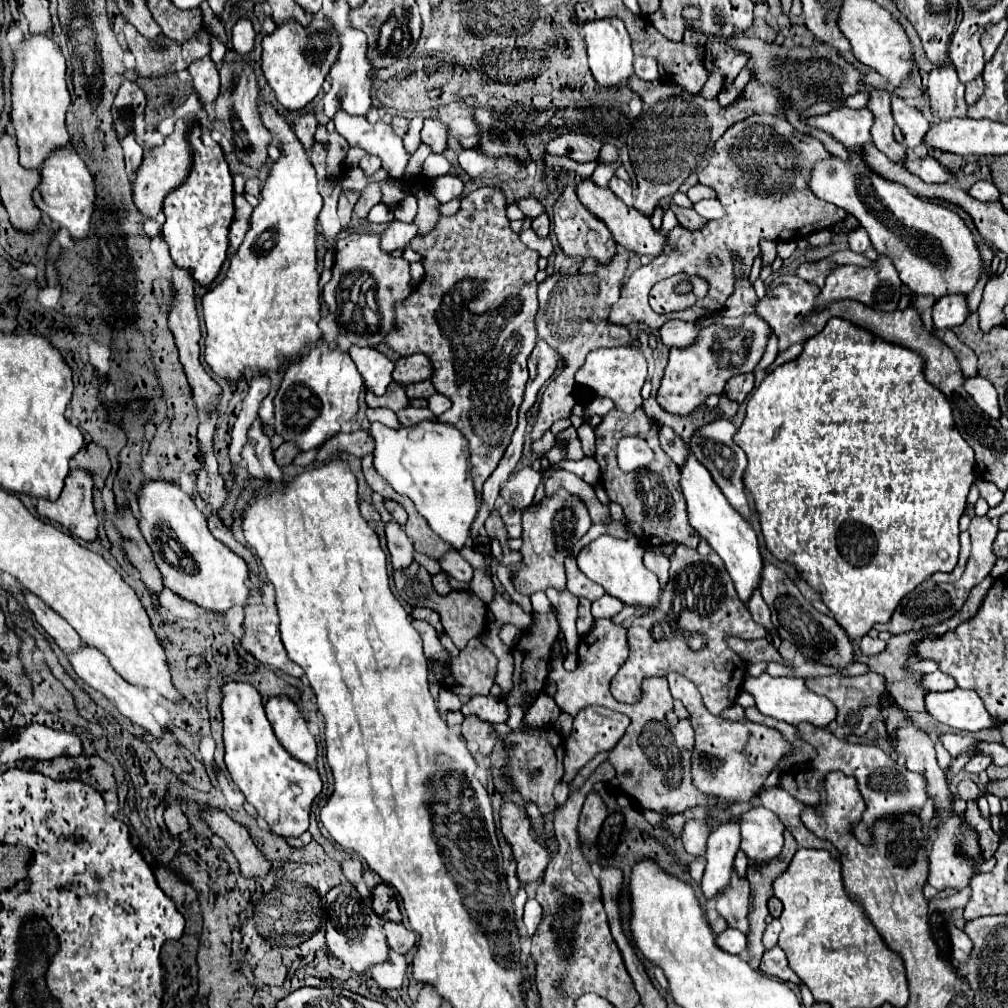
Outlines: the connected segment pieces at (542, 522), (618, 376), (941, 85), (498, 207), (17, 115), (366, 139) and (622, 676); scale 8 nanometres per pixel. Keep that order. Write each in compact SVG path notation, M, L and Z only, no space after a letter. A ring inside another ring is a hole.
M566 489L554 491L550 497L544 497L538 503L532 503L524 509L522 517L522 555L524 555L524 567L518 571L514 587L524 593L532 595L536 591L546 591L548 587L564 589L566 587L566 573L564 573L564 557L574 547L578 539L582 539L590 525L590 515L584 505L584 501Z
M620 345L620 347L602 347L588 353L584 365L576 373L576 383L590 387L596 395L610 397L616 403L616 409L624 413L634 413L642 405L640 389L646 381L646 359L642 351L634 345Z
M954 65L938 67L930 73L928 81L930 95L930 111L938 119L966 117L966 101L964 101L964 85L956 79Z
M480 187L466 195L456 215L440 217L426 239L412 239L410 247L424 257L426 275L408 301L396 307L396 331L388 335L386 345L400 355L424 353L432 359L432 383L438 393L452 399L452 407L438 419L452 423L468 439L476 497L482 501L482 485L500 463L516 429L518 407L528 381L526 359L538 341L534 319L538 313L536 273L540 255L524 247L518 233L510 229L506 195L498 187Z
M26 37L14 53L12 75L12 125L20 147L20 163L26 169L40 169L52 151L68 147L70 135L66 131L66 111L72 103L66 85L66 63L52 37Z
M340 111L340 115L336 115L334 123L336 123L336 129L340 131L340 135L344 135L344 139L358 139L358 143L350 143L350 147L360 147L360 149L364 149L366 153L380 157L382 169L388 173L388 179L402 183L402 187L404 187L404 189L410 189L410 193L418 193L418 191L424 191L424 189L428 191L428 189L430 189L430 179L428 179L428 177L424 177L424 175L408 177L408 175L406 175L406 165L408 165L410 153L404 149L402 137L398 137L398 135L394 133L392 125L388 125L388 123L384 123L384 121L378 121L378 123L372 125L372 123L366 121L366 117L352 117L352 115L348 117L348 115L344 115L344 111ZM350 125L356 125L358 131L356 131L356 133L346 133L346 129L350 129Z
M680 545L670 563L670 581L664 587L660 607L644 611L646 615L634 619L628 629L630 657L614 675L610 691L620 703L638 703L642 697L642 681L646 677L666 677L676 671L692 679L702 693L706 709L712 715L720 715L734 703L748 671L748 665L728 649L724 635L732 633L742 639L758 639L766 635L766 629L754 623L748 615L748 607L740 601L722 559L714 551L702 557L698 551ZM696 633L704 637L704 647L700 649L690 647L690 637Z

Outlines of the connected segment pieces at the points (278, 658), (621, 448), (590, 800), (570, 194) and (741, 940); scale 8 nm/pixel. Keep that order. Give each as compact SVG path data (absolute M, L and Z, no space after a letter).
M268 583L262 589L262 601L258 605L246 607L242 647L248 653L252 653L260 663L280 669L286 675L302 677L304 671L296 663L292 663L286 655L278 627L280 621L274 599L274 587Z
M636 437L618 443L618 465L622 471L636 471L652 461L652 449Z
M590 791L586 797L586 803L582 807L582 815L580 815L580 823L578 823L580 837L586 839L588 843L592 843L598 837L604 819L606 819L606 803L602 801L602 797L596 791Z
M566 187L560 197L556 199L556 205L554 205L554 221L558 221L558 245L560 249L572 257L572 259L596 259L598 263L604 263L608 265L612 261L612 257L616 255L616 241L610 233L610 229L604 225L602 219L598 219L596 215L592 215L578 199L576 191L572 187Z
M726 929L722 931L718 937L716 937L716 945L732 955L740 955L746 947L748 947L748 941L746 941L746 935L742 931L736 931L736 929Z

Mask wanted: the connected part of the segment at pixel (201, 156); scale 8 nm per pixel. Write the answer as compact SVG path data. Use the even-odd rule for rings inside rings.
M196 123L188 141L194 151L192 175L184 181L184 187L178 187L164 199L162 211L166 223L162 227L162 237L170 249L174 265L190 271L196 283L210 285L218 277L228 253L228 229L234 219L234 185L224 153L206 127Z

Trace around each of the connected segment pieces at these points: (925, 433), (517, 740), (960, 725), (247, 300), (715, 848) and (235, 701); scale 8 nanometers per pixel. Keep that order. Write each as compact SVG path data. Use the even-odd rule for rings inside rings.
M830 319L818 335L804 343L804 349L796 359L776 367L752 393L746 407L746 419L734 435L734 443L748 455L744 485L754 497L768 549L778 559L786 559L788 563L792 563L798 569L798 573L806 579L806 583L820 591L824 605L830 609L832 617L848 633L850 639L864 637L876 623L888 623L892 613L900 605L902 597L914 591L930 575L938 571L950 573L956 567L960 549L958 519L964 513L966 495L970 491L970 485L974 483L976 461L972 447L956 429L952 407L946 395L926 381L924 359L920 357L920 353L884 341L882 337L868 333L866 329L854 327L854 323L846 319Z
M520 725L510 735L504 737L504 749L506 749L508 761L510 761L512 787L524 799L534 801L540 807L542 813L552 813L556 809L556 801L552 797L552 789L556 787L558 781L562 781L562 775L564 775L564 767L562 767L564 739L552 727L542 729L542 737L530 737L522 729L528 729L528 727L526 725ZM534 773L538 773L538 775L532 777Z
M956 687L946 693L932 691L926 695L926 709L936 721L960 731L974 733L992 727L992 715L986 711L976 691L970 689Z
M260 101L260 113L264 125L282 141L282 157L274 163L268 179L262 185L262 197L258 207L252 211L252 227L240 245L240 251L232 257L226 279L210 289L204 299L204 321L206 321L206 363L220 377L238 381L240 375L248 371L278 371L284 359L294 359L302 353L304 347L318 343L322 331L318 329L320 321L320 289L318 289L318 265L316 265L316 239L318 239L318 215L322 209L322 197L318 193L316 171L296 139L294 129L280 117L270 105Z
M736 821L720 825L708 839L706 871L702 877L702 893L706 899L716 899L730 887L734 857L740 847L740 829Z
M228 681L222 685L222 725L224 725L224 761L236 787L256 813L268 821L274 835L300 837L310 825L312 801L322 791L318 769L300 763L276 739L266 717L260 691L250 683Z

